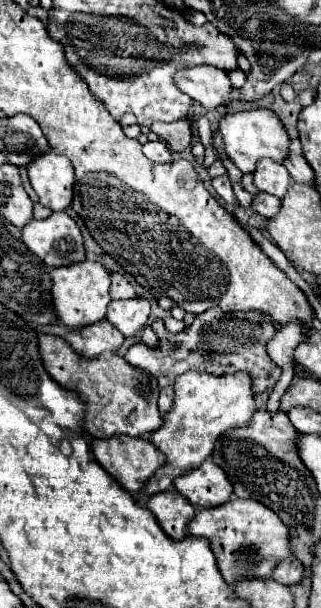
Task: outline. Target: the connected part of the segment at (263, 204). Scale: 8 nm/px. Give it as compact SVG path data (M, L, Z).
M267 193L253 195L253 201L251 201L253 213L259 213L263 217L271 217L271 213L277 213L279 211L277 207L279 207L279 199L277 197L267 195Z

